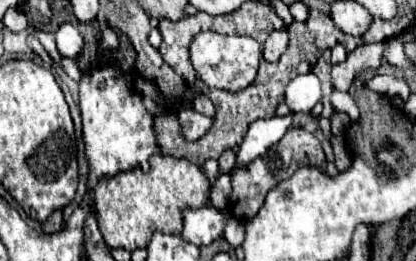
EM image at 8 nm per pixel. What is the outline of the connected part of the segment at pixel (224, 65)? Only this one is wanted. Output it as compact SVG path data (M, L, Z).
M215 31L199 33L191 43L191 63L197 75L215 89L223 89L229 93L243 91L253 85L259 69L261 59L261 45L253 37L239 37L239 35L221 35Z

